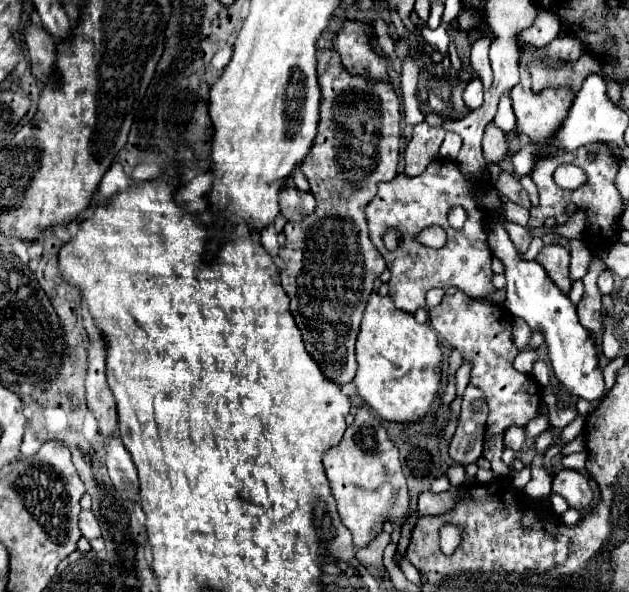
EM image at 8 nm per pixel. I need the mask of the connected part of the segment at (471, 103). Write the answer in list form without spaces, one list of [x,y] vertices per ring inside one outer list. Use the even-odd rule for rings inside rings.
[[[475,76],[475,78],[469,82],[469,86],[465,88],[463,100],[465,100],[465,104],[467,104],[471,110],[475,110],[475,108],[481,106],[481,100],[483,100],[483,82],[481,82],[479,76]]]

